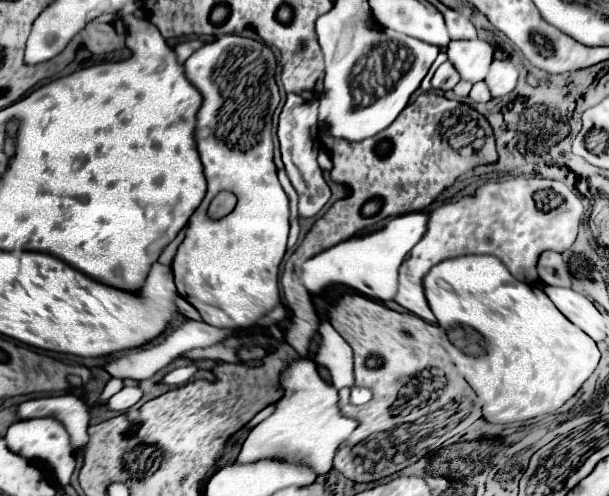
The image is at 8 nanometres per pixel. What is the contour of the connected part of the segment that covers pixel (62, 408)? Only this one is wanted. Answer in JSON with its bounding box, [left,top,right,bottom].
[19,395,89,453]

